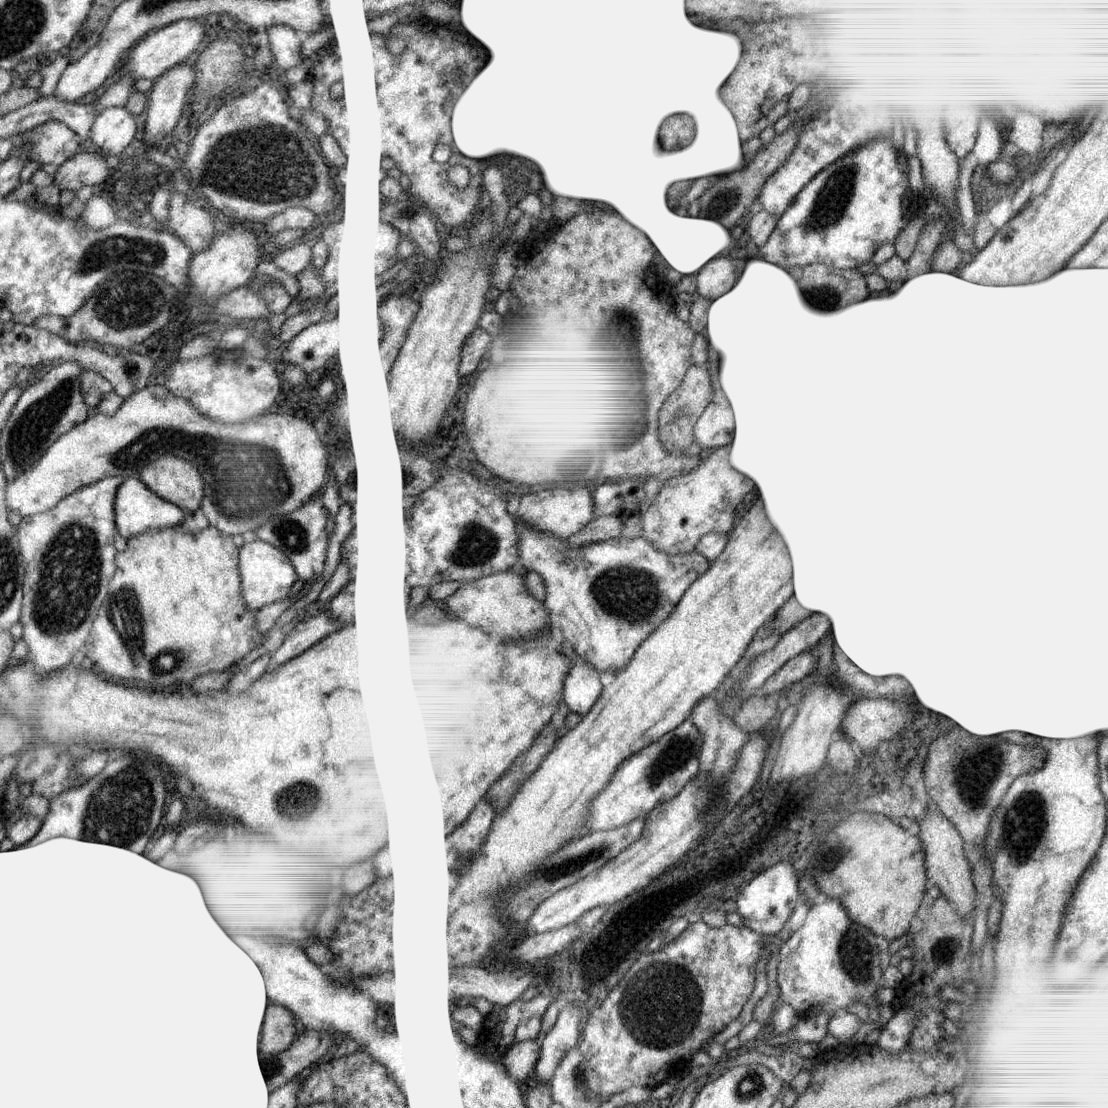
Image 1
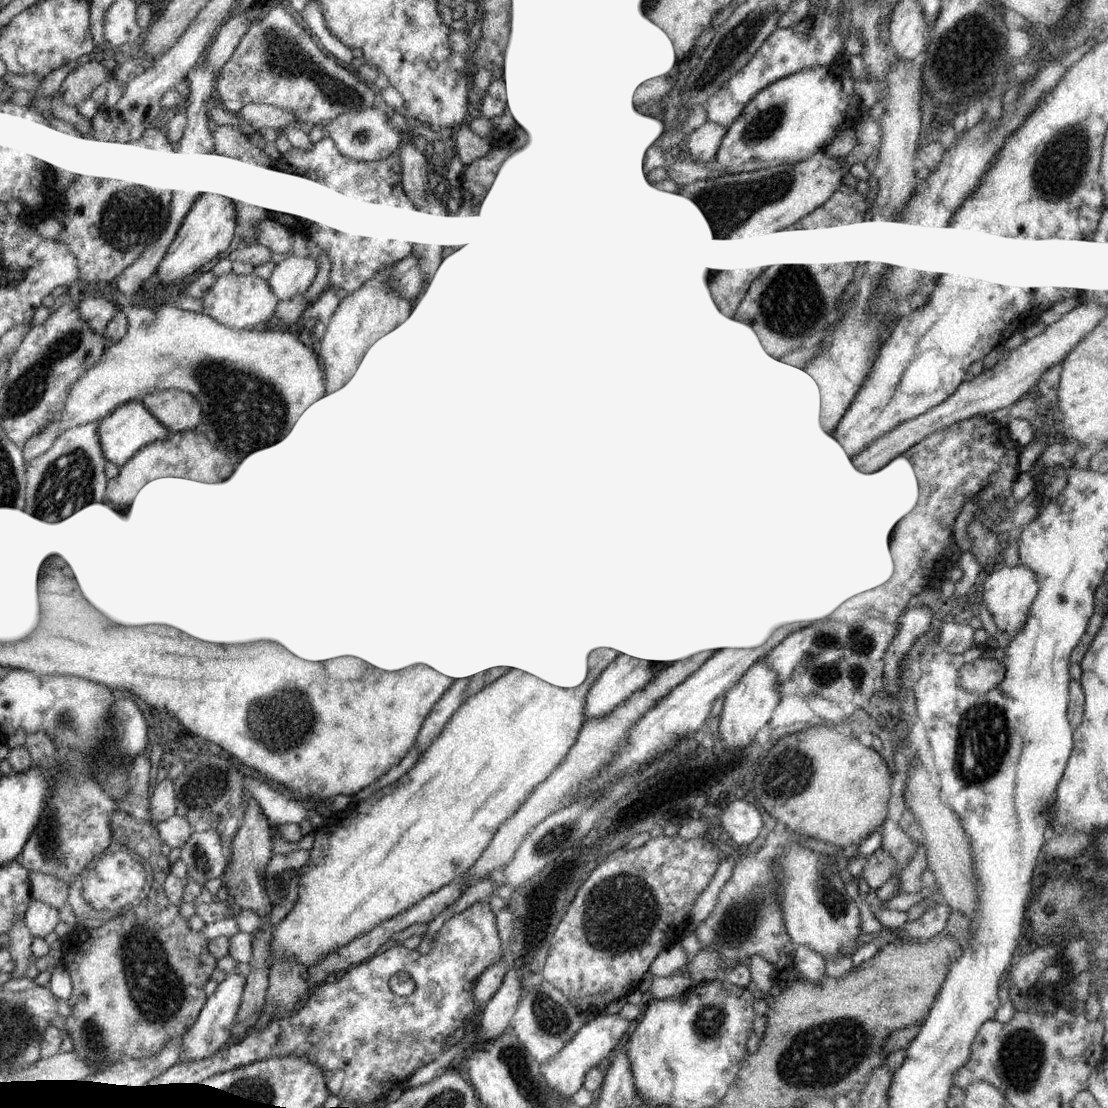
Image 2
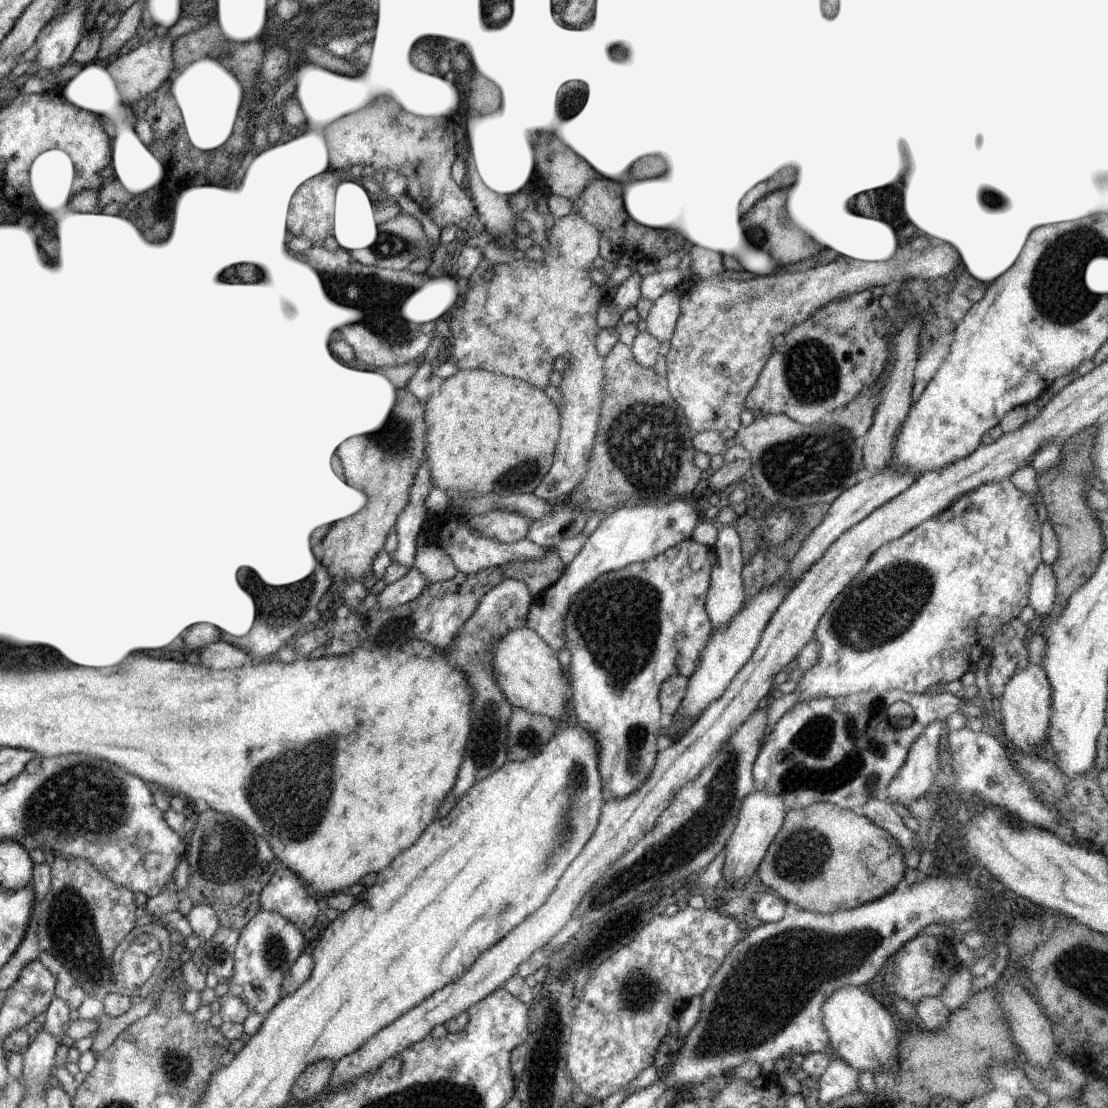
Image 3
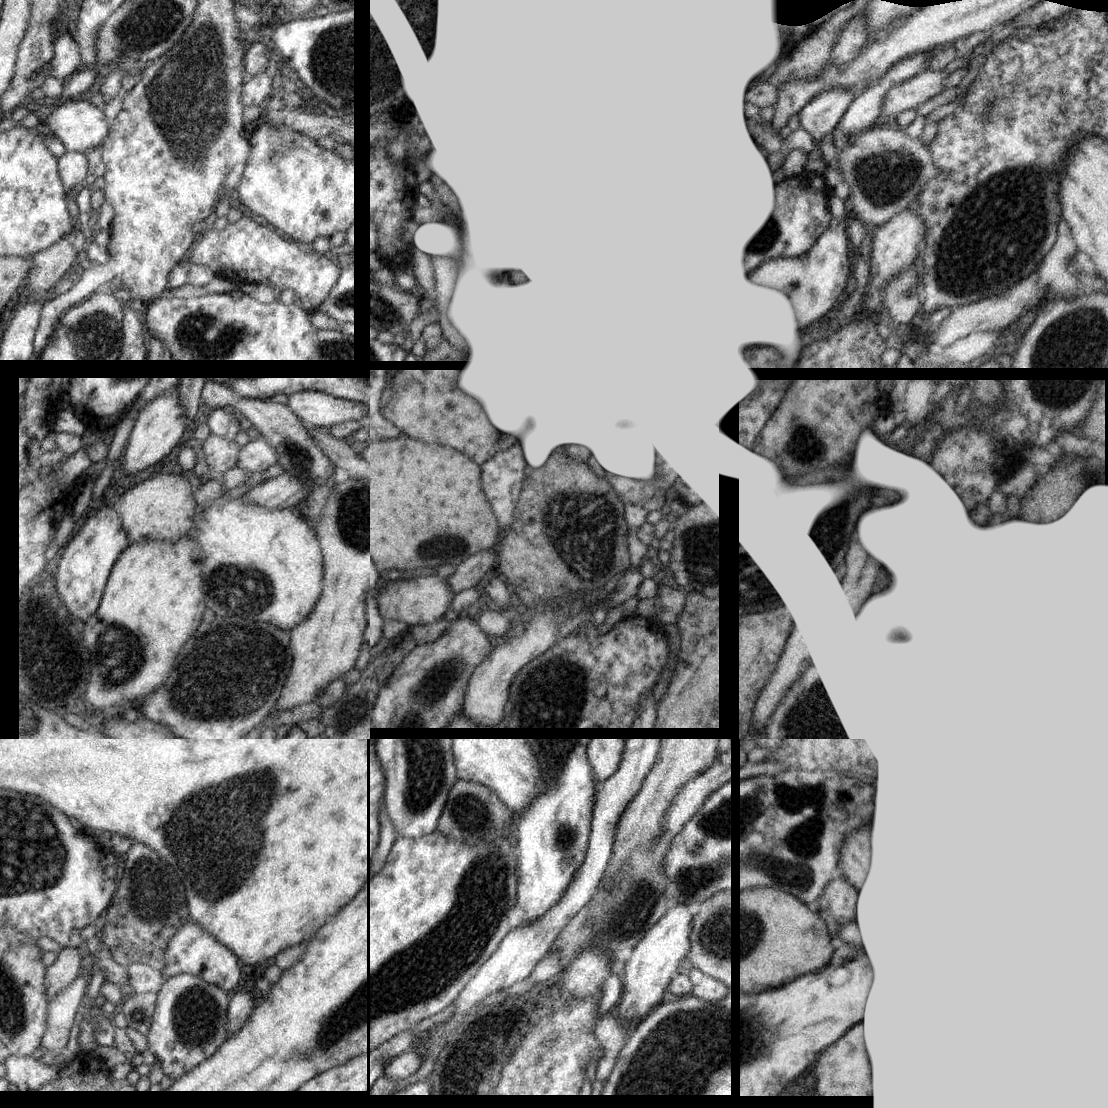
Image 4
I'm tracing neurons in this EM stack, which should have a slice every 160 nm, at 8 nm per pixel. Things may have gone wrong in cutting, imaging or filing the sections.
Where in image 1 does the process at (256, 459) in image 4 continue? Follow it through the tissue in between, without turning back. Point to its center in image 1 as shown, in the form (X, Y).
(316, 348)

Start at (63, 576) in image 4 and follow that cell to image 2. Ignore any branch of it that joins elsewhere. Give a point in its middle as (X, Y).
(125, 433)

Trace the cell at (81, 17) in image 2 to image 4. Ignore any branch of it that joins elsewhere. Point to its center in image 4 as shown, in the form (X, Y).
(18, 203)

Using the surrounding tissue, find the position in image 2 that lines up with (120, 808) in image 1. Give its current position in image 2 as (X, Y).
(113, 725)

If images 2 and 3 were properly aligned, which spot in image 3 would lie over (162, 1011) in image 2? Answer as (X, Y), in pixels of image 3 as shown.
(183, 1089)

